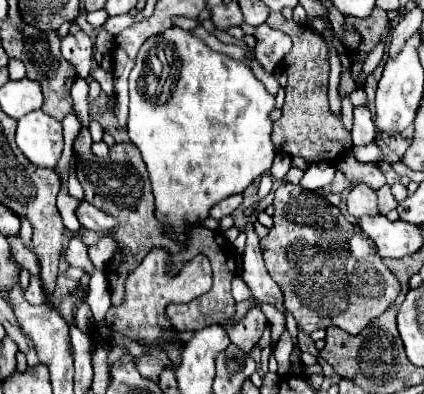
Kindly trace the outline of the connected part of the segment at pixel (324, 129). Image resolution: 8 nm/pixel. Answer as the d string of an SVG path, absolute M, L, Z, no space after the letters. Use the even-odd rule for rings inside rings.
M268 18L266 24L270 28L278 28L282 32L286 32L292 40L294 46L288 52L288 86L286 86L286 100L282 106L282 118L274 122L274 146L278 152L284 152L288 156L302 156L306 158L310 164L312 162L320 162L320 160L328 160L328 162L336 162L340 156L344 156L344 150L352 148L352 138L350 132L344 128L342 120L338 116L334 116L328 108L328 72L330 72L330 64L328 64L328 48L324 38L318 32L310 32L304 26L296 24L296 22L288 22L284 18Z

